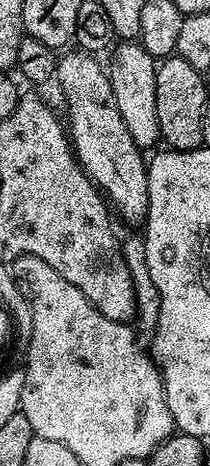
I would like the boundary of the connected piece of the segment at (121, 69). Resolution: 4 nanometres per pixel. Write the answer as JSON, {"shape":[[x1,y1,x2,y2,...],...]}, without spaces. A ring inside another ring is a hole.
{"shape":[[126,39,115,44,109,57,108,72,112,83,112,95,116,95,116,107,120,107,124,127,128,127,128,135,132,135,139,149,153,150,155,148,153,145,159,144,160,141,160,123,156,119,156,71,158,70,156,58,148,55,148,51,144,51,141,43,134,39]]}

